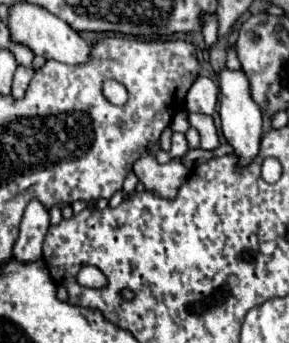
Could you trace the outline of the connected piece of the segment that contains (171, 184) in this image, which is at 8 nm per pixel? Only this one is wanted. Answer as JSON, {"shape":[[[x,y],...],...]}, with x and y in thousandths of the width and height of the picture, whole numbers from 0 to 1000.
{"shape":[[[509,437],[495,461],[474,461],[460,501],[516,560],[536,560],[557,577],[599,583],[619,560],[619,542],[647,525],[654,490],[619,461],[592,461],[578,478],[550,478],[536,449]]]}

